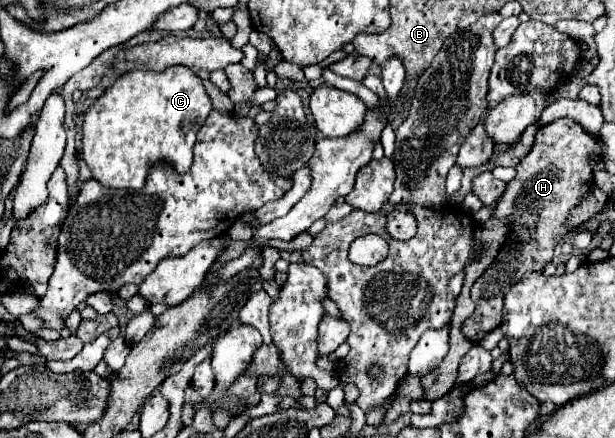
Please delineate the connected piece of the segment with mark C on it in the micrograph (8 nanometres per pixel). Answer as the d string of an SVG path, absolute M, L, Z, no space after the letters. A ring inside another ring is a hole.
M192 69L124 73L86 111L82 157L92 177L112 189L142 189L154 165L170 165L176 173L186 173L192 165L196 133L210 109L202 79Z

